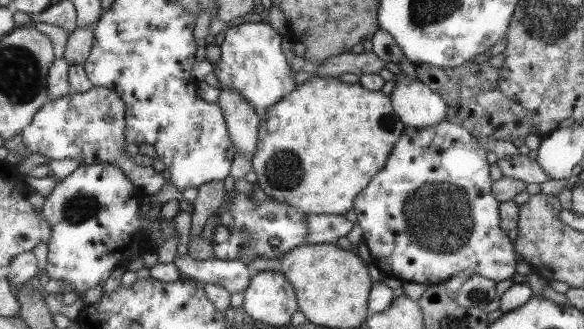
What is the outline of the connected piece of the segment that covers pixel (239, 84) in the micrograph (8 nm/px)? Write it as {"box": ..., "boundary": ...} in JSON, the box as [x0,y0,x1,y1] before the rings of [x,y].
{"box":[213,22,295,113],"boundary":[[[246,22],[236,27],[224,28],[224,41],[220,45],[220,60],[213,65],[219,90],[233,90],[243,95],[257,113],[273,106],[295,91],[293,76],[281,52],[281,38],[267,22]]]}

